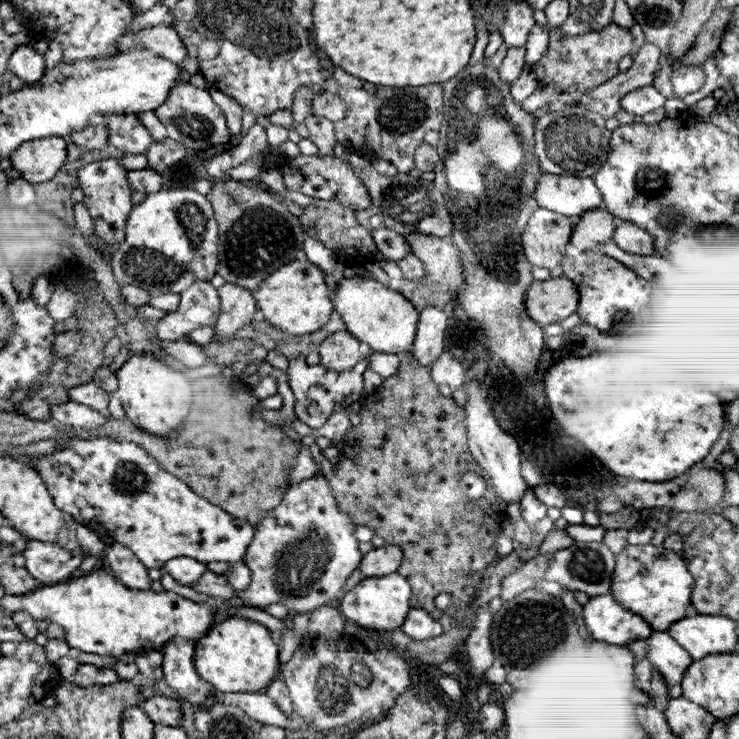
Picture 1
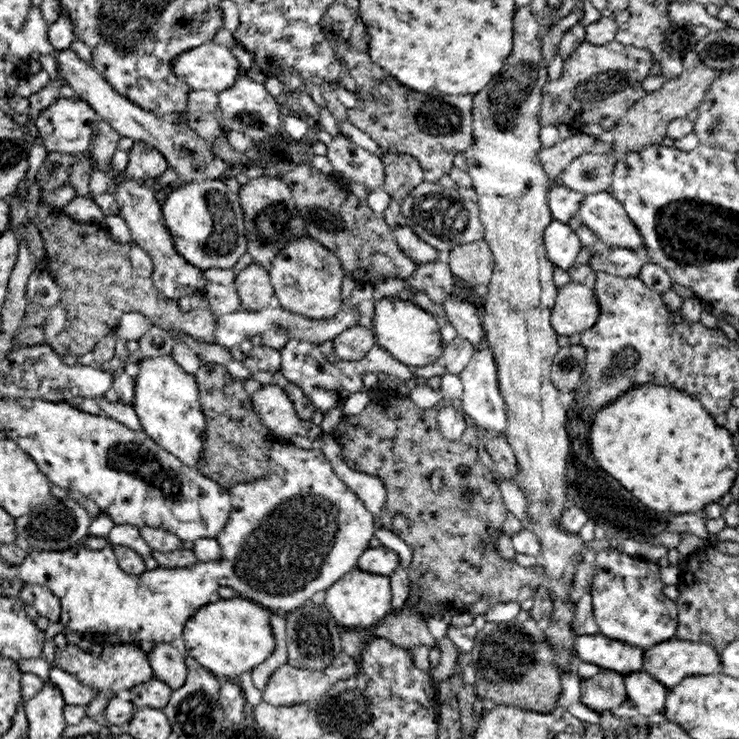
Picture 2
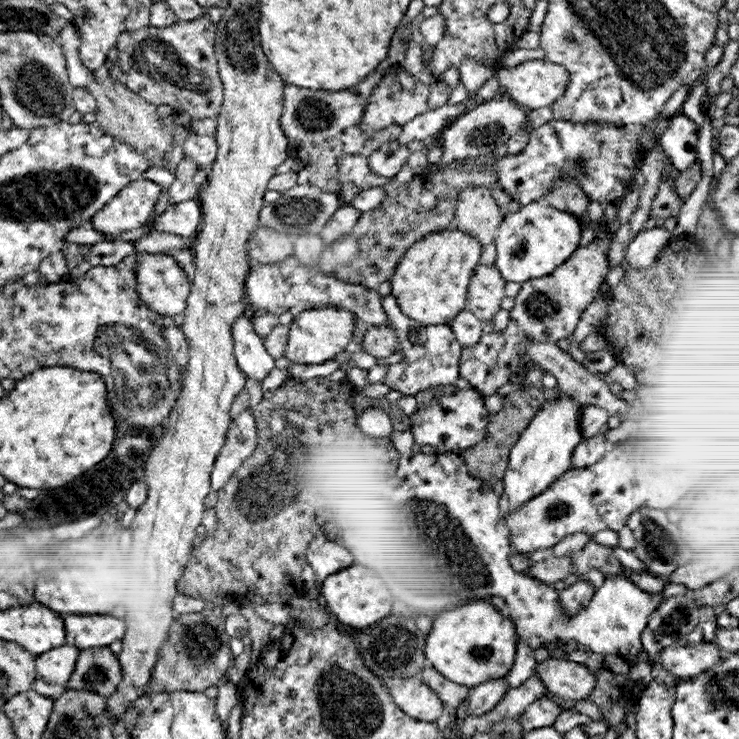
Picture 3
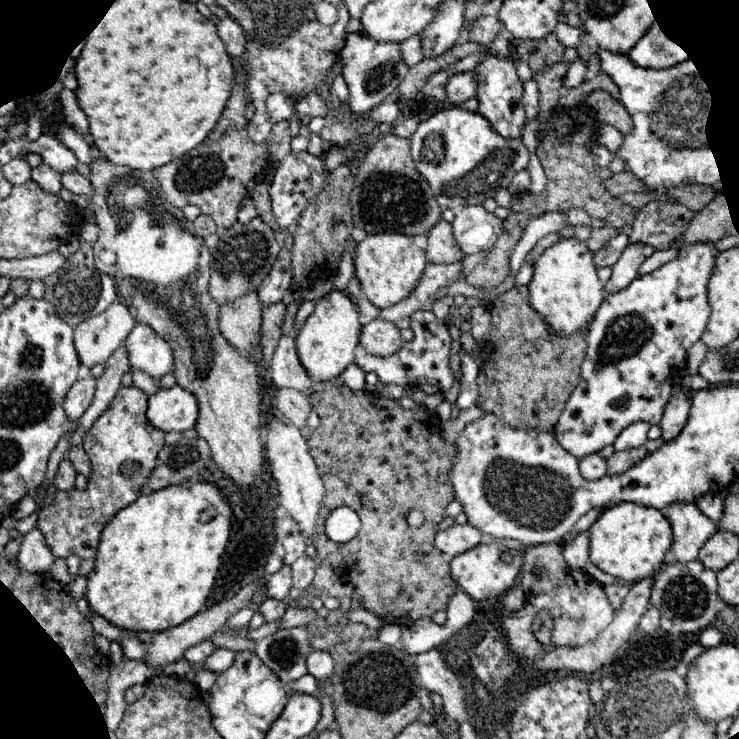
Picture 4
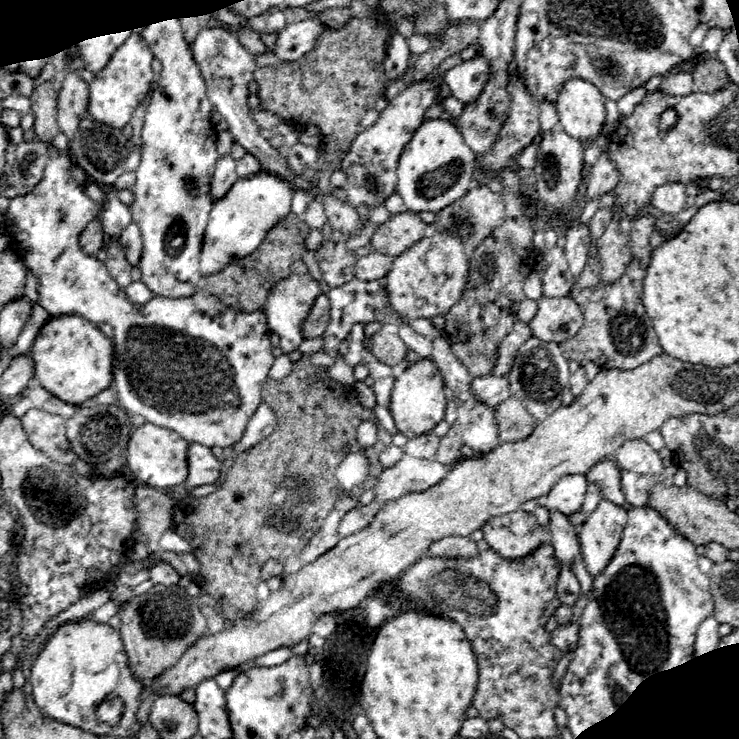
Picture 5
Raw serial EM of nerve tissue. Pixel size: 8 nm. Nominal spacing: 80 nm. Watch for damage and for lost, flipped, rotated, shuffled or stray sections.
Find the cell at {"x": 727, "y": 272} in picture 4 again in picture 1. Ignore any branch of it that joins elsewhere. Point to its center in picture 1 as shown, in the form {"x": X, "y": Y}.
{"x": 17, "y": 493}

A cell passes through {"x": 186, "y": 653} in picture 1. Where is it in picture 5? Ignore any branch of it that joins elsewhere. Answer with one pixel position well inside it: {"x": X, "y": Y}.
{"x": 14, "y": 314}

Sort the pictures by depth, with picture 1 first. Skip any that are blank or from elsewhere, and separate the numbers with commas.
1, 4, 2, 5, 3

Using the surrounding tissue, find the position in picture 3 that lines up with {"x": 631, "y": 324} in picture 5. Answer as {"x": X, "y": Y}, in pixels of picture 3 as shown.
{"x": 326, "y": 107}

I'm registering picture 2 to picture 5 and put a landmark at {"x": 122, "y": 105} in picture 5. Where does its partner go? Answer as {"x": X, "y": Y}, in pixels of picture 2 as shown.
{"x": 26, "y": 484}

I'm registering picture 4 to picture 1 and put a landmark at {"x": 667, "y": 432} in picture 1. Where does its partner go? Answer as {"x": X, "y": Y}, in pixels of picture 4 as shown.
{"x": 152, "y": 583}

